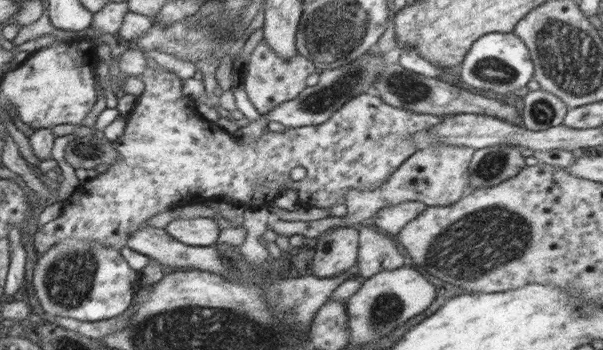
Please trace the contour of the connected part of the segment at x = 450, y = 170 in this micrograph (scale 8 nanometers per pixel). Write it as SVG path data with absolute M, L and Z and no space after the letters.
M430 144L409 156L392 172L384 183L372 189L349 189L344 194L348 213L344 220L349 225L367 223L380 207L395 206L402 202L422 202L427 207L447 206L457 202L470 188L469 163L476 151L468 146Z

